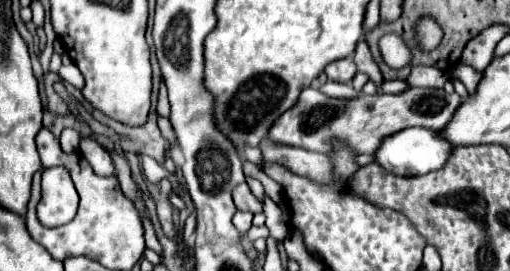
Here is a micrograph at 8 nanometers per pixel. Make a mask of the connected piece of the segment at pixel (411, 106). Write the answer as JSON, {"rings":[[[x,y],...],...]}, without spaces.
{"rings":[[[408,86],[400,94],[358,94],[356,98],[330,98],[322,94],[318,88],[306,88],[298,102],[286,110],[270,128],[270,142],[306,148],[310,152],[320,152],[332,156],[336,152],[334,140],[342,142],[354,156],[358,154],[374,154],[380,146],[382,138],[400,132],[402,128],[420,126],[430,130],[440,130],[448,124],[454,110],[462,98],[454,94],[446,94],[444,88],[414,88]]]}

